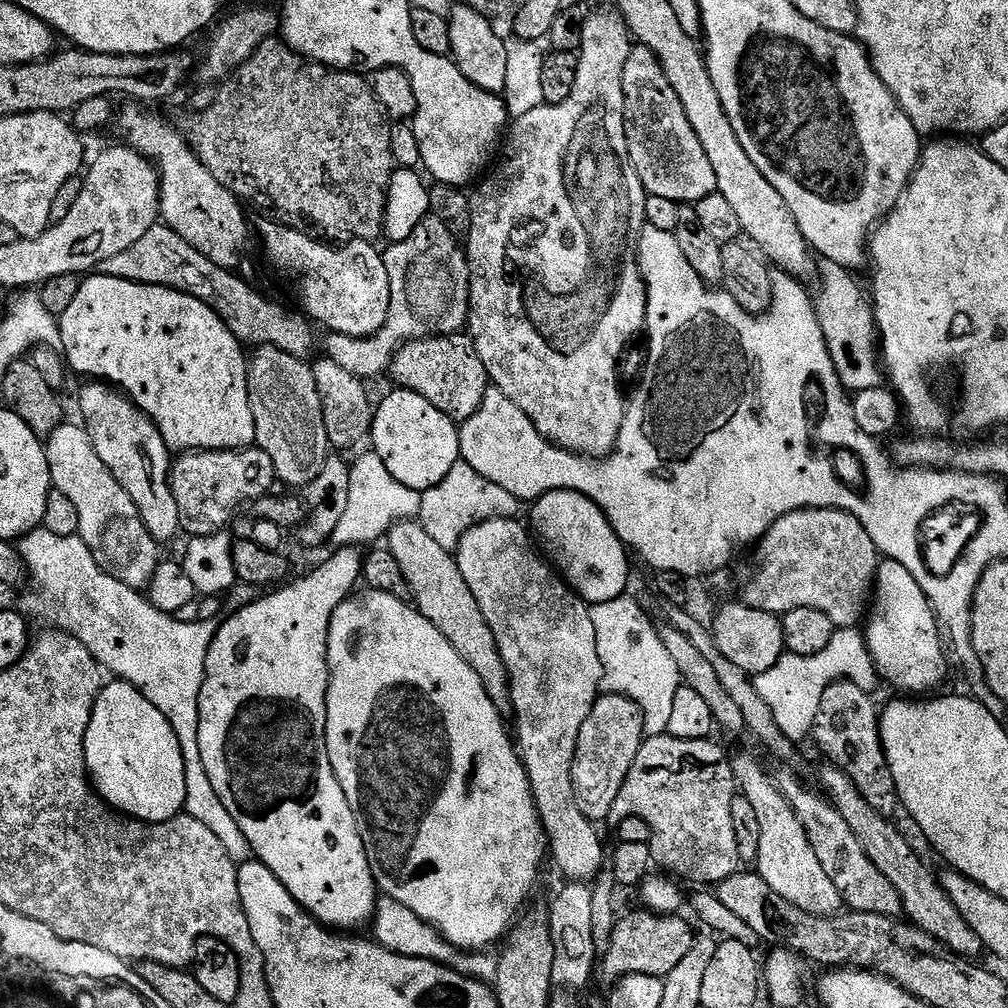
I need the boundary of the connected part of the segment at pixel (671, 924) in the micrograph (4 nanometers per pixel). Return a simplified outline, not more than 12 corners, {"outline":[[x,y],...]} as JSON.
{"outline":[[680,914],[621,915],[598,964],[609,982],[665,977],[690,954]]}

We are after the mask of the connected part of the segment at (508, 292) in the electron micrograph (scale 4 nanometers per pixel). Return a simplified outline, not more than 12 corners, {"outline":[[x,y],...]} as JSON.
{"outline":[[619,10],[470,196],[466,328],[567,452],[611,456],[648,319]]}

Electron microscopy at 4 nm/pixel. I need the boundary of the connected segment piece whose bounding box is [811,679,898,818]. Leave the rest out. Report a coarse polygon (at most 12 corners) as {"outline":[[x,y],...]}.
{"outline":[[852,680],[822,694],[811,739],[878,814],[898,812],[878,704]]}

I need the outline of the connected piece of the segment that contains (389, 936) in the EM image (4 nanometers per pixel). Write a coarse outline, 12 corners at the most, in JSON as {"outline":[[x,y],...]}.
{"outline":[[377,899],[374,939],[386,950],[496,979],[498,959],[446,942],[402,902]]}

